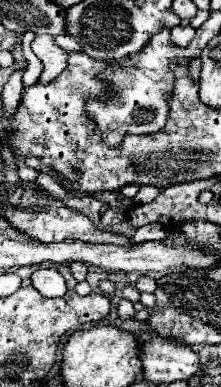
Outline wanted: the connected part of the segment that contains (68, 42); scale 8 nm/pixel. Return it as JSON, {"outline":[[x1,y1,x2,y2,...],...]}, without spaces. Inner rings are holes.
{"outline":[[59,35,55,37,55,43,67,51,83,51,83,45,79,45,79,41,75,41,73,37,69,35]]}

